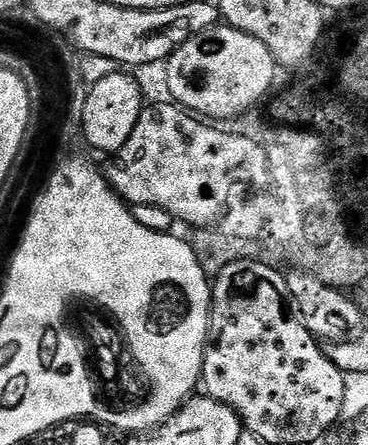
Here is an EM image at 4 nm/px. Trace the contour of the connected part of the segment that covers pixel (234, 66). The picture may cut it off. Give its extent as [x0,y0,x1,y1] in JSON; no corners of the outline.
[166,25,279,120]

